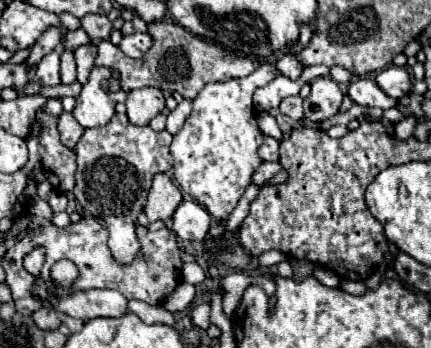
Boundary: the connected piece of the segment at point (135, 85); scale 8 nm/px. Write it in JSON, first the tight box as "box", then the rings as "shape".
{"box":[96,19,260,101],"shape":[[[170,19],[148,23],[148,35],[152,37],[152,47],[142,59],[128,59],[110,41],[100,41],[98,45],[96,63],[102,67],[110,67],[112,71],[118,71],[120,89],[126,93],[130,93],[132,89],[140,89],[140,87],[156,87],[164,91],[166,89],[176,91],[184,99],[192,101],[206,83],[240,79],[240,77],[250,75],[260,65],[258,59],[250,55],[240,55],[236,51],[226,49],[220,43],[192,35],[188,29],[180,27],[178,23],[172,23]]]}

